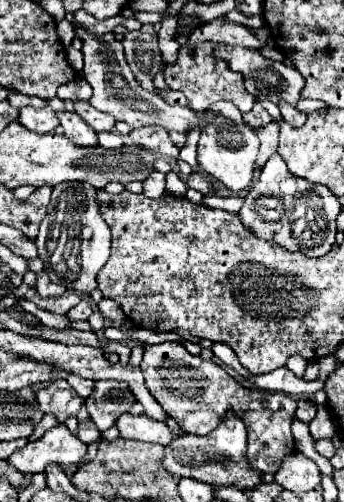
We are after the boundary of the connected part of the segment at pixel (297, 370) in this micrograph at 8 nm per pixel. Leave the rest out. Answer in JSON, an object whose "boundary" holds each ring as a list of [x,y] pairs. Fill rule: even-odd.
{"boundary":[[[295,354],[288,359],[286,367],[296,376],[302,377],[307,367],[307,361],[304,360],[304,358],[302,358],[300,355]]]}

